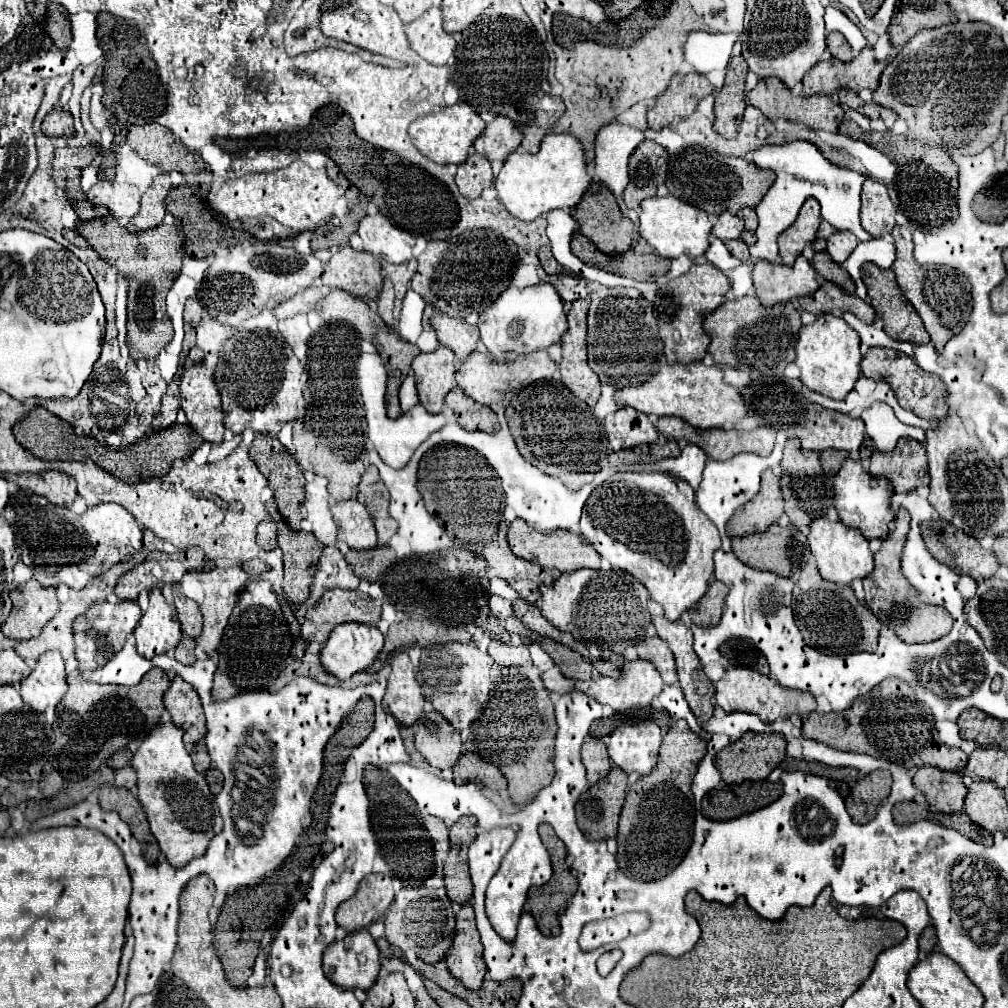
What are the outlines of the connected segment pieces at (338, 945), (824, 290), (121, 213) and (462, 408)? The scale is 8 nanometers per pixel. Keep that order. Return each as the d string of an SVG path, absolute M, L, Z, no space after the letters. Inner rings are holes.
M359 929L355 933L347 933L343 939L331 943L325 953L323 953L323 971L325 975L339 987L343 989L353 989L359 987L363 991L367 991L377 975L379 975L379 949L375 945L375 939L369 935L367 929Z
M823 281L815 293L811 293L807 297L799 297L799 303L801 303L801 309L805 309L813 315L841 309L841 311L849 311L849 313L857 315L863 323L873 323L873 319L875 319L875 311L869 303L865 303L857 295L845 293L835 283L829 283L829 281Z
M97 181L89 191L87 199L95 205L105 205L111 215L117 219L133 217L139 211L139 191L127 183L113 183L113 181Z
M459 387L447 393L445 405L455 411L457 421L463 429L481 429L491 433L497 427L497 415L491 411L491 407L483 407L477 401L471 401L471 397L467 397Z

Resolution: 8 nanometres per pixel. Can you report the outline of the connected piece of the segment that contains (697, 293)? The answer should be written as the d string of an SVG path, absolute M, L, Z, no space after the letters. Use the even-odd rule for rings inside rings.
M711 263L693 265L685 275L663 283L653 301L653 313L659 325L659 335L663 339L665 357L669 363L691 363L703 359L709 347L709 337L703 331L703 317L725 301L725 293L729 289L729 277L721 269L715 269L715 265ZM673 327L679 331L679 339L673 339Z

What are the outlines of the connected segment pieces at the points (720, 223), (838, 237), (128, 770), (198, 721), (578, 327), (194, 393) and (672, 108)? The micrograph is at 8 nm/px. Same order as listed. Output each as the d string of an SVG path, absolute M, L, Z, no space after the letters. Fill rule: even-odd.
M723 211L723 213L719 215L715 227L713 227L713 235L719 237L721 241L737 239L741 231L743 231L743 221L741 221L737 215L729 213L729 211Z
M835 231L829 239L827 239L827 253L831 255L831 259L835 263L843 263L851 251L855 249L859 241L853 237L853 233L847 233L847 231Z
M125 765L125 767L115 771L115 785L125 787L129 791L135 791L135 783L137 783L137 775L135 775L131 765Z
M175 677L163 699L173 723L183 729L185 743L193 745L201 741L205 737L205 715L195 689L181 677Z
M587 299L573 301L567 321L569 329L561 339L563 359L559 363L561 381L569 389L583 389L583 397L587 405L595 405L601 395L601 383L595 371L587 365L587 349L585 349L585 331L587 331Z
M193 365L181 375L181 409L189 425L209 443L223 441L221 397L213 383L213 369Z
M701 73L675 75L663 95L655 99L655 105L647 111L647 123L651 129L661 131L677 119L689 117L697 103L713 91L709 79Z

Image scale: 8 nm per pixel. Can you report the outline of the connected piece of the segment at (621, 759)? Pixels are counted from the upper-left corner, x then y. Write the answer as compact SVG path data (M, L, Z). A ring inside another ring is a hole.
M645 719L635 725L619 725L607 737L609 757L625 773L651 773L651 769L657 765L659 747L661 729L653 719Z

